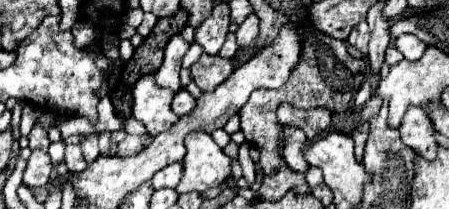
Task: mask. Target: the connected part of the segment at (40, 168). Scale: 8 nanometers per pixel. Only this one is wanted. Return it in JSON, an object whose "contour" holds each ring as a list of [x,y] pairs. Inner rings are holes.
{"contour":[[[33,151],[29,161],[27,161],[27,169],[23,173],[23,183],[27,187],[43,187],[49,181],[49,173],[51,173],[49,155]]]}

